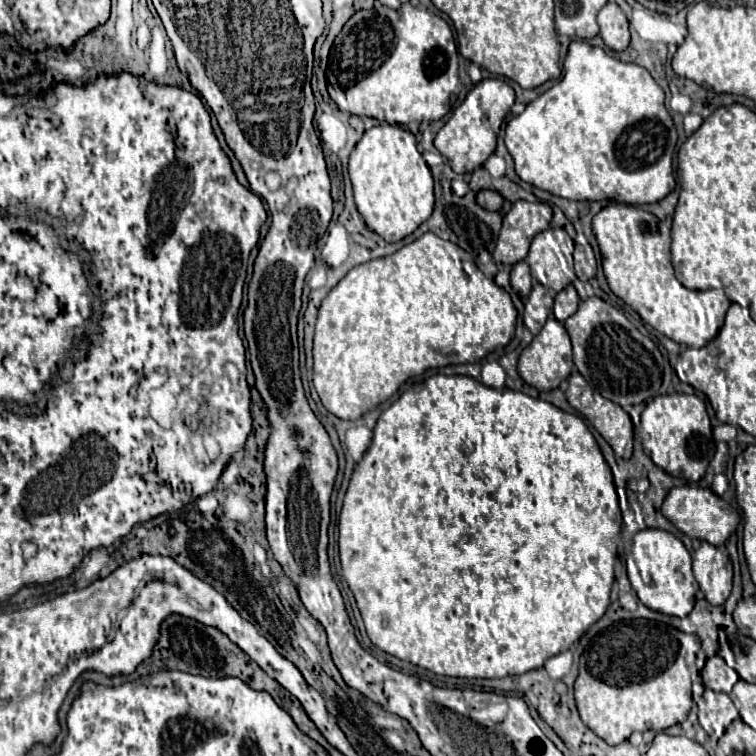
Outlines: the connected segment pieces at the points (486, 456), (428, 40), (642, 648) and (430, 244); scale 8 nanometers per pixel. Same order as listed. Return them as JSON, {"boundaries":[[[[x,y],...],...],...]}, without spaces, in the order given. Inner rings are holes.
{"boundaries":[[[[433,375],[421,383],[411,385],[389,409],[385,409],[381,413],[381,417],[377,419],[377,425],[373,429],[373,441],[371,447],[365,451],[363,459],[355,465],[351,481],[349,481],[349,489],[345,493],[345,501],[343,501],[343,509],[339,515],[339,557],[341,557],[341,569],[343,569],[343,577],[357,601],[357,607],[361,611],[367,635],[371,639],[373,645],[377,645],[381,651],[407,661],[411,665],[419,665],[427,671],[433,671],[437,675],[447,675],[447,677],[465,677],[465,679],[497,679],[497,677],[507,677],[507,675],[521,675],[527,673],[531,669],[539,669],[543,667],[545,659],[567,651],[595,621],[599,621],[603,617],[603,613],[609,607],[609,597],[611,597],[611,587],[613,587],[613,565],[615,565],[615,555],[617,555],[617,539],[619,539],[619,531],[621,531],[621,509],[619,509],[619,501],[617,501],[617,491],[615,491],[615,483],[613,483],[613,475],[609,465],[603,459],[603,453],[595,441],[595,437],[591,435],[589,427],[583,423],[581,417],[571,415],[561,411],[559,407],[555,407],[553,403],[541,401],[541,399],[533,399],[521,391],[513,391],[513,389],[491,389],[479,381],[475,381],[473,377],[465,377],[465,375]]],[[[411,3],[401,5],[397,11],[357,11],[333,41],[327,67],[327,91],[341,111],[349,111],[359,117],[373,117],[389,125],[441,119],[451,111],[451,105],[461,91],[453,33],[439,15],[413,7]]],[[[625,619],[625,621],[617,621],[617,623],[613,623],[611,627],[607,627],[607,629],[603,629],[601,633],[597,633],[595,637],[593,637],[593,641],[591,641],[591,645],[585,649],[585,653],[581,655],[581,659],[579,659],[579,677],[577,677],[577,681],[575,681],[575,703],[577,703],[577,709],[579,709],[579,715],[581,715],[581,719],[583,719],[583,723],[597,735],[597,737],[601,737],[605,743],[609,743],[609,745],[619,745],[619,743],[623,743],[633,731],[649,731],[649,729],[653,729],[653,731],[659,731],[659,729],[667,729],[667,727],[671,727],[671,725],[677,725],[677,723],[683,723],[685,719],[687,719],[687,715],[689,715],[691,711],[691,707],[693,707],[693,698],[692,698],[692,685],[695,682],[702,682],[702,678],[700,677],[700,671],[696,667],[696,652],[701,648],[701,641],[695,634],[687,634],[679,631],[679,629],[675,629],[673,625],[667,625],[667,623],[661,623],[661,621],[635,621],[635,619]],[[669,671],[671,673],[677,673],[679,671],[679,677],[681,677],[681,673],[683,673],[683,677],[679,679],[677,675],[673,677],[673,679],[669,679]]],[[[423,233],[419,239],[415,239],[413,243],[405,245],[403,249],[395,251],[393,255],[381,257],[381,259],[373,259],[367,261],[363,265],[353,267],[331,291],[329,295],[323,299],[321,309],[319,309],[319,317],[317,317],[317,325],[315,325],[315,341],[313,341],[313,383],[315,389],[321,397],[323,407],[333,413],[339,419],[347,419],[347,421],[355,421],[359,419],[363,413],[367,413],[369,409],[375,409],[379,403],[387,401],[409,377],[421,375],[427,369],[435,369],[435,367],[445,367],[445,365],[457,365],[457,363],[473,363],[475,357],[477,361],[481,361],[487,353],[491,353],[495,347],[505,347],[513,333],[515,333],[515,319],[517,319],[517,311],[513,307],[513,301],[509,297],[509,293],[501,287],[497,287],[493,283],[493,279],[485,277],[477,265],[471,253],[463,251],[461,247],[457,247],[451,241],[443,241],[439,239],[435,233]]]]}

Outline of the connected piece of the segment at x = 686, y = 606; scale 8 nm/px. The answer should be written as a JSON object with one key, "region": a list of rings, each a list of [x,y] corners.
{"region":[[[661,529],[639,531],[633,537],[633,547],[625,557],[625,564],[628,579],[643,605],[673,617],[685,617],[691,613],[699,585],[691,571],[689,551],[673,533]]]}

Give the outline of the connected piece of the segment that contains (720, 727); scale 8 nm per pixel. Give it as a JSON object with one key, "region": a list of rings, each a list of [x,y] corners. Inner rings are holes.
{"region":[[[705,689],[697,706],[699,724],[713,740],[719,740],[727,727],[739,717],[733,701],[726,693]]]}

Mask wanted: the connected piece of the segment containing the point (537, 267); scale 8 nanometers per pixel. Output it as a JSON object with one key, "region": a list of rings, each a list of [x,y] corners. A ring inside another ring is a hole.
{"region":[[[548,228],[537,233],[525,258],[532,278],[553,291],[561,291],[567,283],[573,283],[576,275],[568,256],[574,248],[573,239],[563,228]]]}

